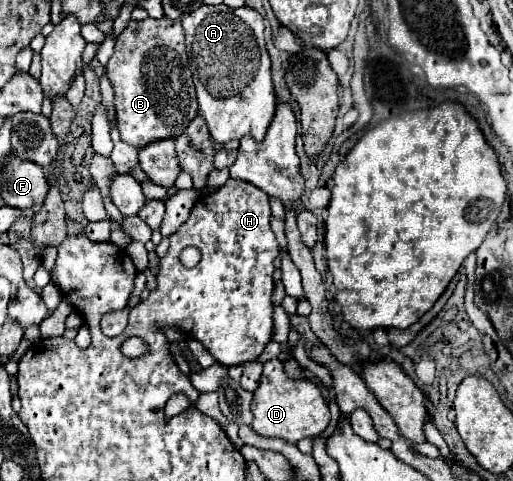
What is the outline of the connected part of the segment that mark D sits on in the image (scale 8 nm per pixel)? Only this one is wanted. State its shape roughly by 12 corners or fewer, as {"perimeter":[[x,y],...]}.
{"perimeter":[[265,363],[251,427],[297,443],[329,427],[321,389]]}

